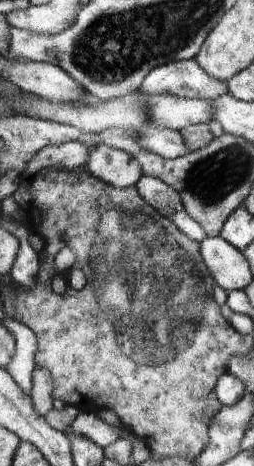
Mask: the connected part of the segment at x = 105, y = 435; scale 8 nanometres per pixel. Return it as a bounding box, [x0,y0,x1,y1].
[70,412,123,450]

